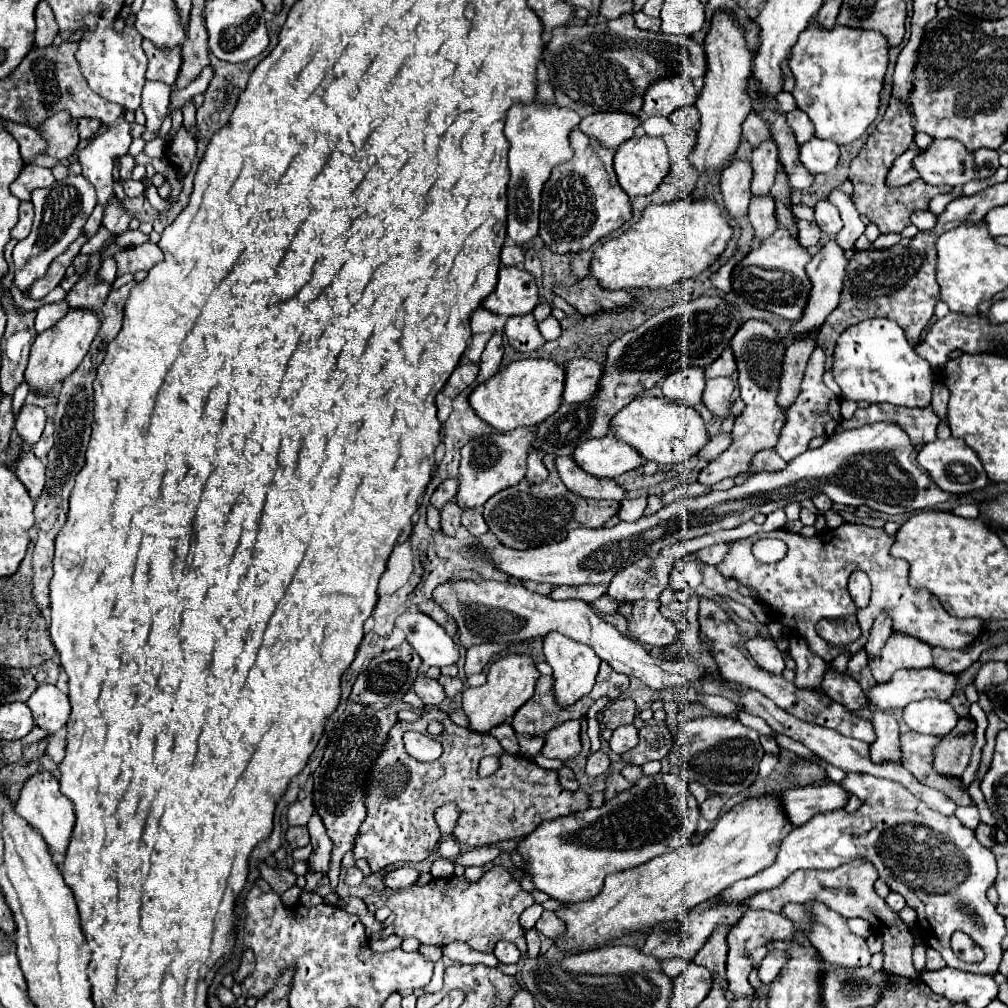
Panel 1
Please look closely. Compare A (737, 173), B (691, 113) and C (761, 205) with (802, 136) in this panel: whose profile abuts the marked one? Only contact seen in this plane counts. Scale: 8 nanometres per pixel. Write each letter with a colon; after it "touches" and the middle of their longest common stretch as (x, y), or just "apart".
A: apart
B: apart
C: apart

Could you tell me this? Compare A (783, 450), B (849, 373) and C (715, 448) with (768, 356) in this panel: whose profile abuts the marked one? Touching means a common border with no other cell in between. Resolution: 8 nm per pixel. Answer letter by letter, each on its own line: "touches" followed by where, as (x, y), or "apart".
A: touches (781, 429)
B: apart
C: touches (724, 450)

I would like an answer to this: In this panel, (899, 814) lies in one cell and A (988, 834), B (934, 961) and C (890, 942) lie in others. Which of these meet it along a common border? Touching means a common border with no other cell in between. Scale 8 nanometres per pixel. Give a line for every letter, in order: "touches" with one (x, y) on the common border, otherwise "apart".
A: touches (980, 842)
B: touches (938, 953)
C: touches (817, 869)

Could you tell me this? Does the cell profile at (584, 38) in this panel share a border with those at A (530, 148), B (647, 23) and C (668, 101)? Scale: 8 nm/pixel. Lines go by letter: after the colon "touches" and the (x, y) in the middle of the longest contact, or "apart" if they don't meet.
A: touches (569, 109)
B: touches (642, 29)
C: touches (655, 83)

